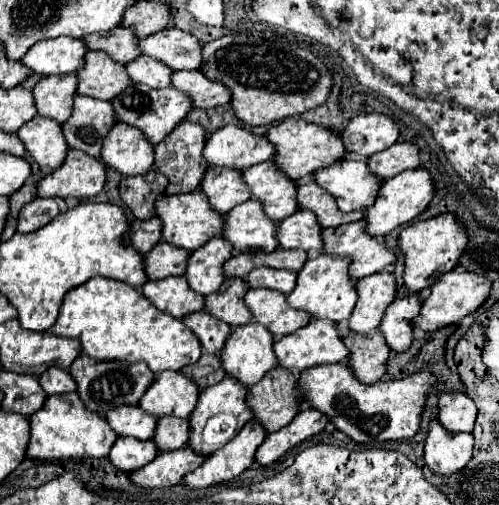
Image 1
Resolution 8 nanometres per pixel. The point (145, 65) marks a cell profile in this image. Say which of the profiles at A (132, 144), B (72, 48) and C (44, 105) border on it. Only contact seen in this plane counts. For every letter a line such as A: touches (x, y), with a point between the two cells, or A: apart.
A: apart
B: apart
C: apart

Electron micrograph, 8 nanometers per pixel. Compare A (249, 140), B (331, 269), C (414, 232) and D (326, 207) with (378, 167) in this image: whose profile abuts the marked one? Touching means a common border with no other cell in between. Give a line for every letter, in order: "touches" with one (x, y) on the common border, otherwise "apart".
A: apart
B: apart
C: apart
D: apart

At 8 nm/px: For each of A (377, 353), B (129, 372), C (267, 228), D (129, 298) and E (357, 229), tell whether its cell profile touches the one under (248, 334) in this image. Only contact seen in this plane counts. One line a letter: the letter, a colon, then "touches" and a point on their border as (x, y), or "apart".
A: apart
B: apart
C: apart
D: apart
E: apart

